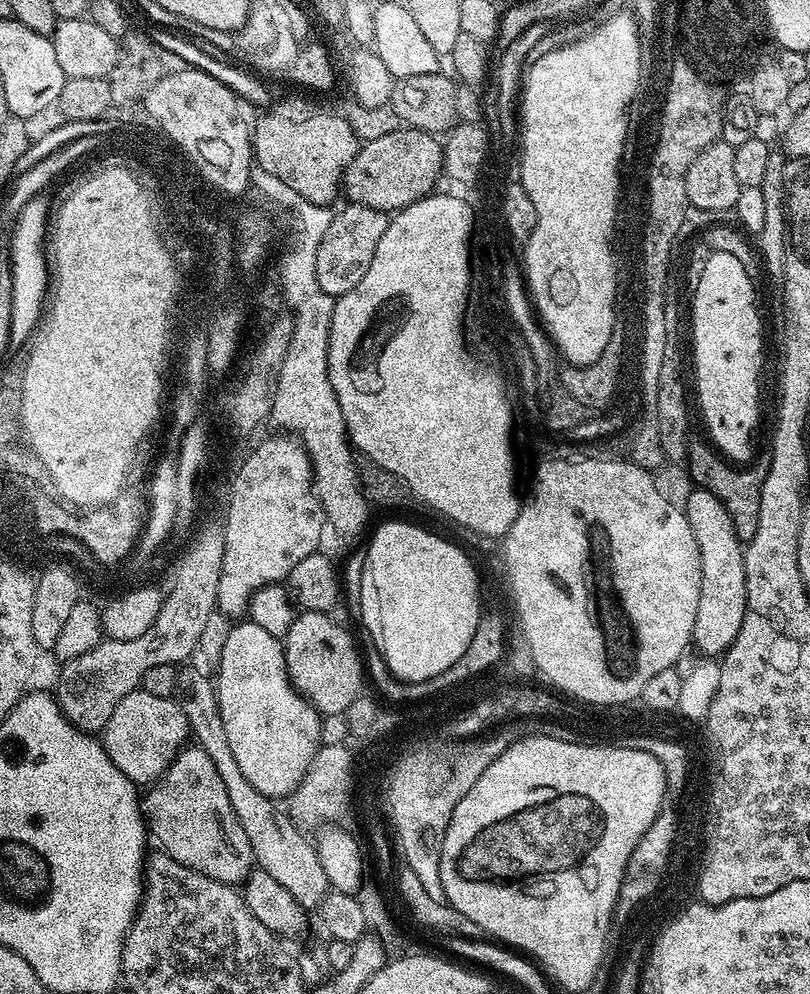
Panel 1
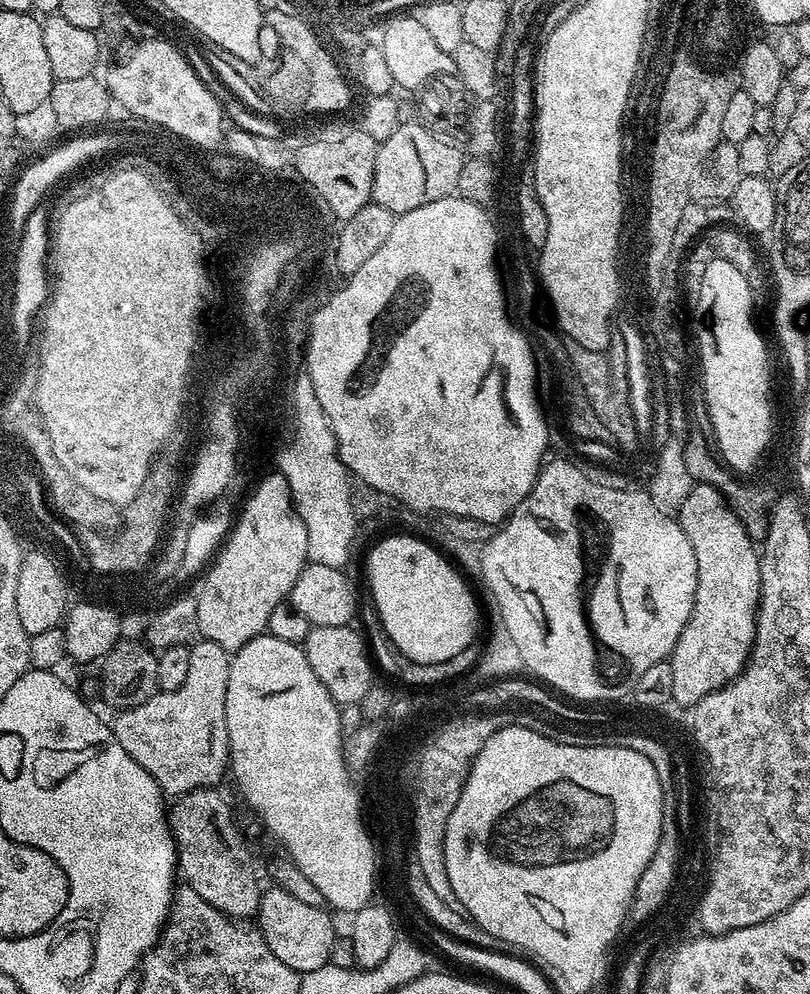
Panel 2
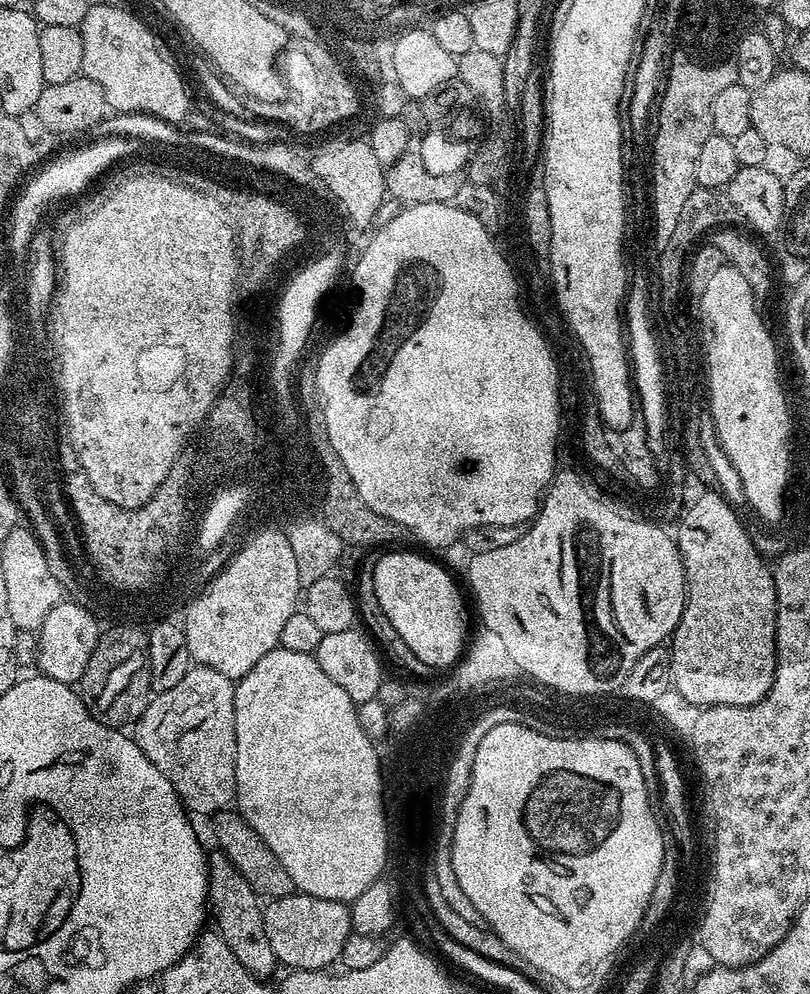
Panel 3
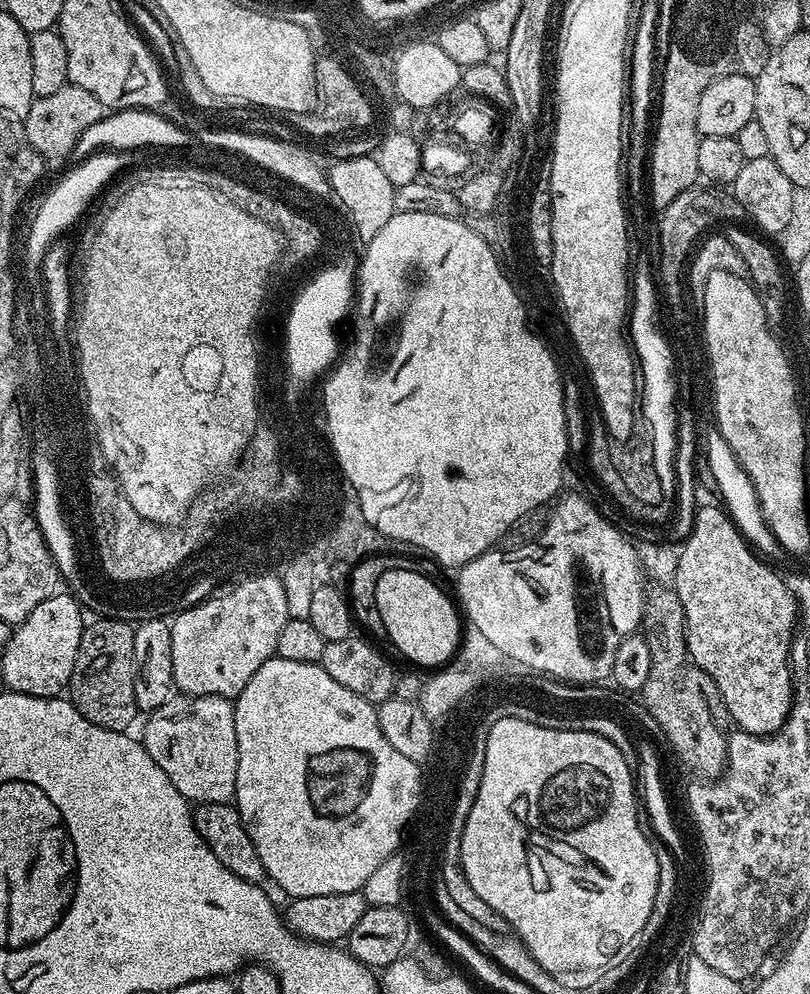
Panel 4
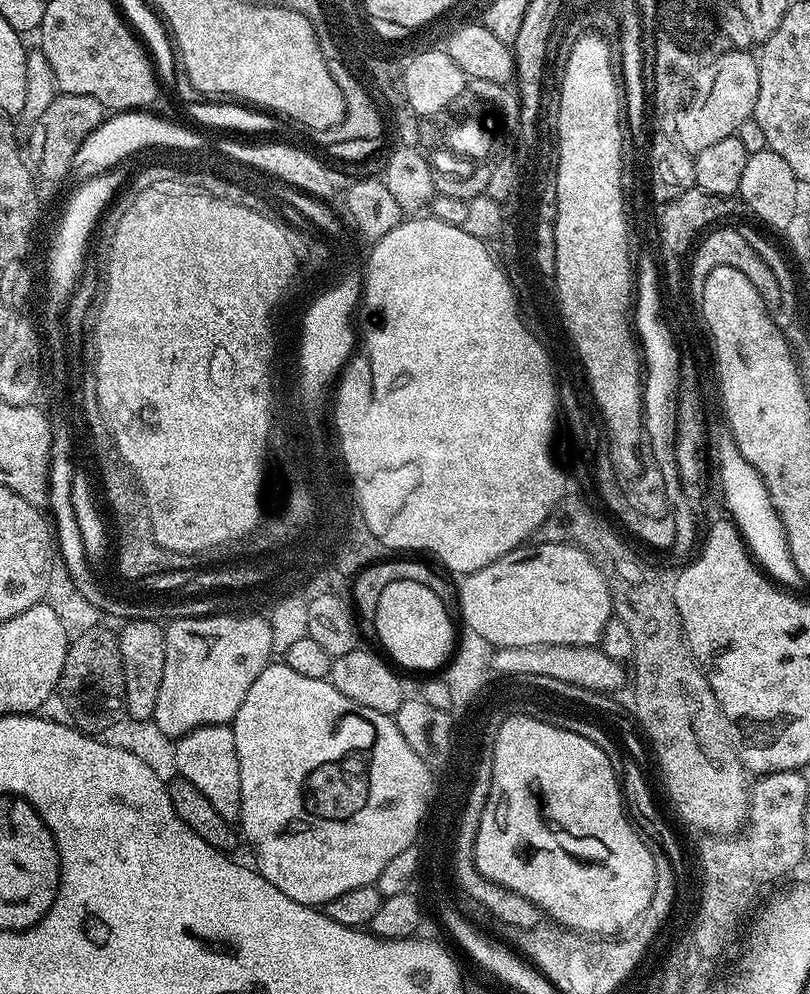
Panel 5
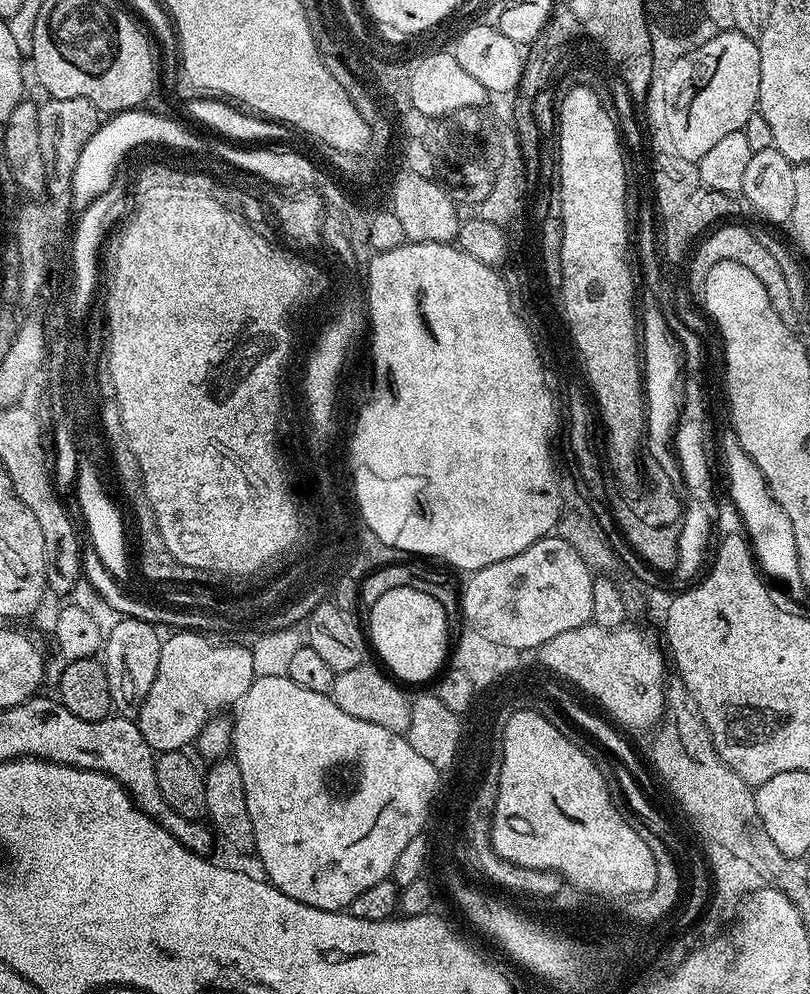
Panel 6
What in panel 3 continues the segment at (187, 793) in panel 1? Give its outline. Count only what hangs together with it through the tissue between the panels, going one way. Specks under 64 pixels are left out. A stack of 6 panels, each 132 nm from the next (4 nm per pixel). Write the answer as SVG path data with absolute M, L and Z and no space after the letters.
M213 851L212 856L207 857L208 861L208 903L210 905L210 916L216 919L215 931L220 933L221 938L234 950L234 958L250 970L250 974L261 978L268 978L275 968L278 968L278 961L274 949L270 947L270 938L266 938L264 929L264 909L262 900L254 891L246 878L235 869L230 858L219 851Z

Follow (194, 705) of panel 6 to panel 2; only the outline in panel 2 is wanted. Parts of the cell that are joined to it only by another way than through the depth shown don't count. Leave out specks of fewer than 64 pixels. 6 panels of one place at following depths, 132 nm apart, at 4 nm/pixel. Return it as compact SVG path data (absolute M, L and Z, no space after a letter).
M268 474L264 477L265 480L257 482L256 489L249 494L248 501L244 504L244 509L235 517L231 531L207 569L208 577L200 588L200 596L195 597L199 635L222 646L230 654L235 654L242 646L246 646L246 642L267 629L270 614L274 614L274 606L285 603L291 597L294 582L298 582L298 574L302 574L304 565L309 563L306 526L302 518L298 518L286 478L279 474Z

